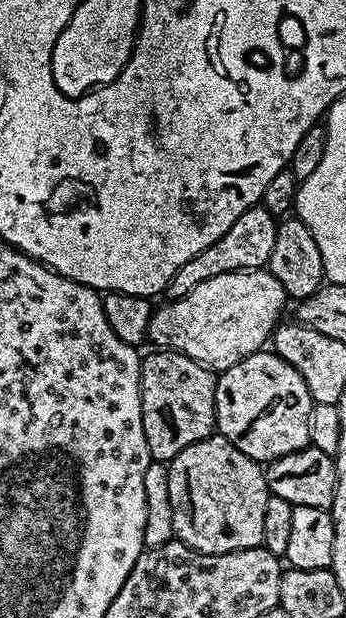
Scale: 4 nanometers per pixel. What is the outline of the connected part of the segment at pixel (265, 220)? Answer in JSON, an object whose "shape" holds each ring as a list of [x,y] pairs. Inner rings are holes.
{"shape":[[[262,203],[255,205],[245,211],[245,215],[241,215],[241,219],[237,219],[237,223],[233,223],[233,227],[229,227],[229,231],[221,235],[221,239],[217,239],[217,243],[205,247],[201,255],[193,255],[193,259],[189,259],[189,263],[185,263],[185,267],[181,267],[177,275],[173,275],[165,290],[166,296],[171,299],[183,297],[193,291],[197,283],[213,279],[213,275],[225,275],[238,269],[264,268],[269,255],[273,255],[273,239],[277,239],[277,218]]]}

